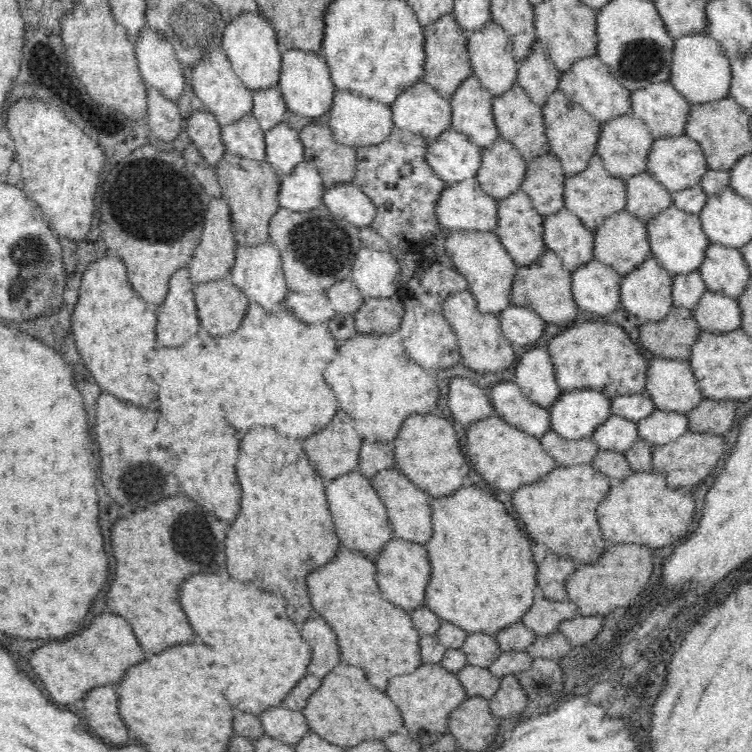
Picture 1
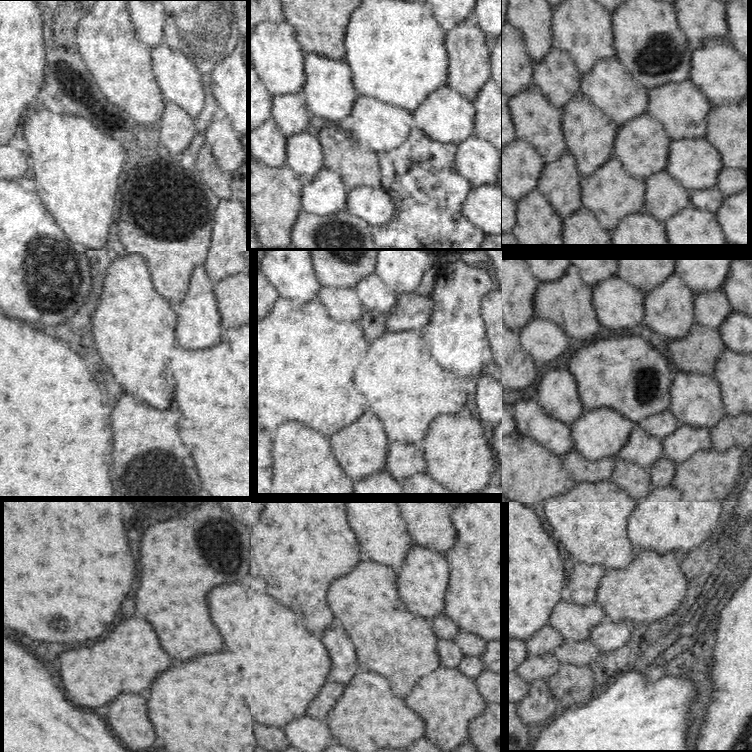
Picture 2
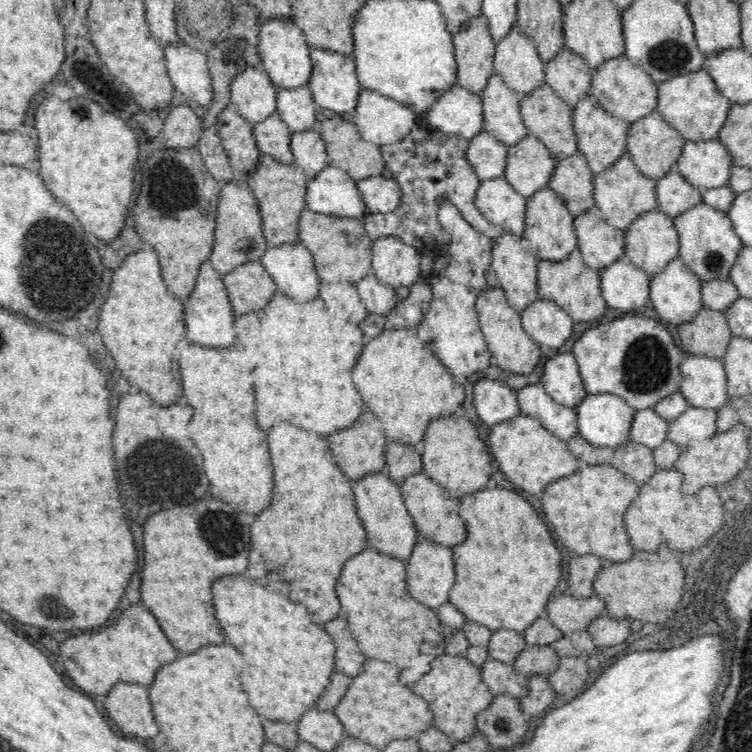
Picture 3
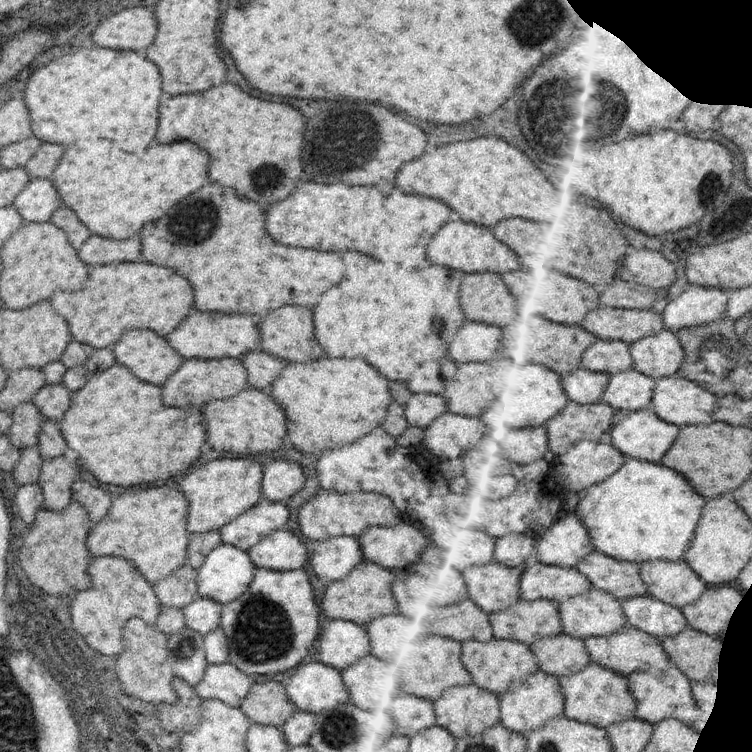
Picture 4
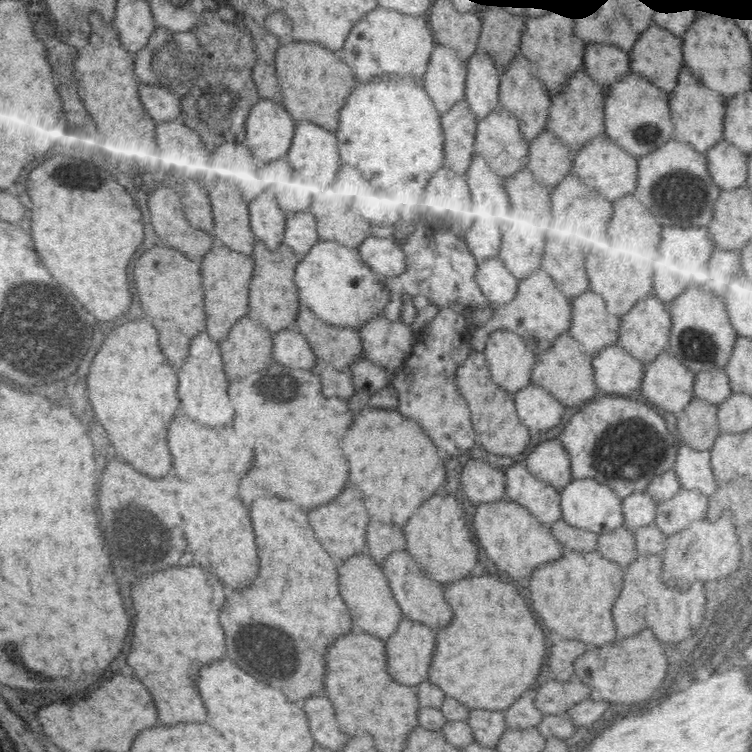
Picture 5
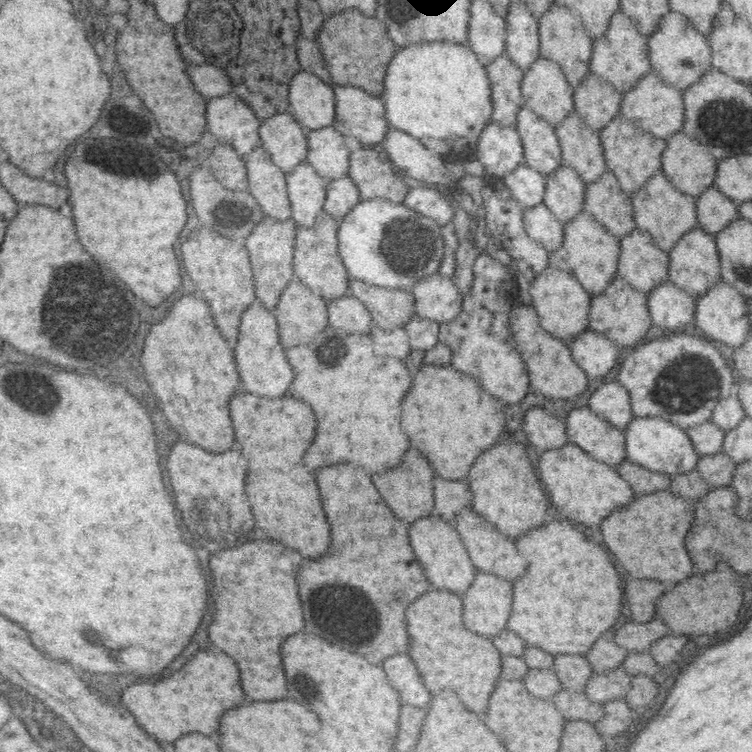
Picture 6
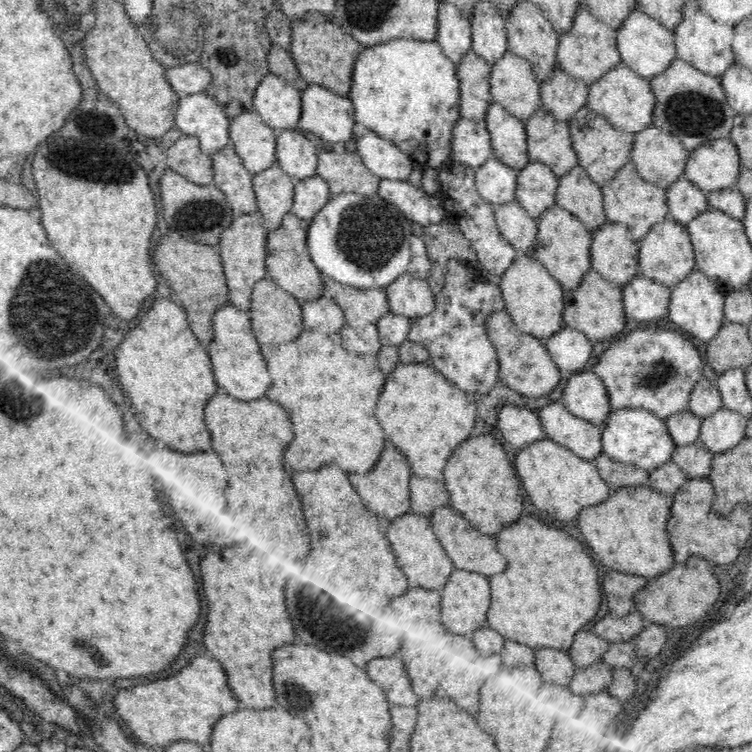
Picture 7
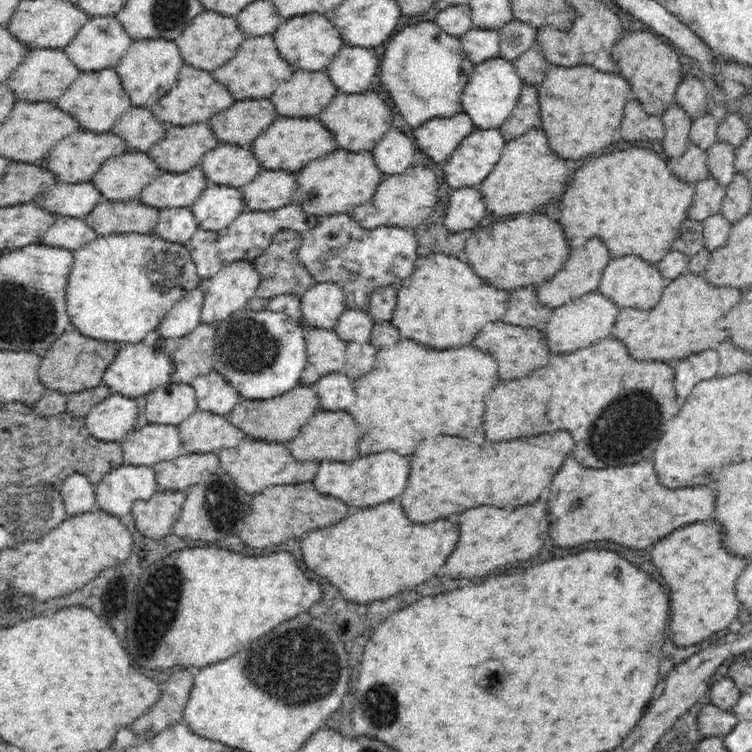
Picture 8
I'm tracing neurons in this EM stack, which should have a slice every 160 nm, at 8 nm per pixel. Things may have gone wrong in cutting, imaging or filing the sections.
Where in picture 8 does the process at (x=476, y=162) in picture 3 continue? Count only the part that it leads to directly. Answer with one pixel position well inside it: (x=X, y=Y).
(x=218, y=206)

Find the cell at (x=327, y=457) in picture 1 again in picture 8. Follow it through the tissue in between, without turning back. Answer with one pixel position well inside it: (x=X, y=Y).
(x=519, y=349)

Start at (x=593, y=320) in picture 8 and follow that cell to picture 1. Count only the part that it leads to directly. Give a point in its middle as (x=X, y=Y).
(x=361, y=521)

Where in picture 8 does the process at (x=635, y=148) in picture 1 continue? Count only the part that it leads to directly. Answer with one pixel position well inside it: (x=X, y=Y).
(x=212, y=39)

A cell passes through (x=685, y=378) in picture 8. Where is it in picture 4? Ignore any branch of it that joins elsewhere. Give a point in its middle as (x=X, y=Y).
(x=98, y=249)

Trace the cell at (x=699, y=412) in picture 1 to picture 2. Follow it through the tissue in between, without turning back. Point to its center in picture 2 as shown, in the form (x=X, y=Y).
(x=739, y=430)

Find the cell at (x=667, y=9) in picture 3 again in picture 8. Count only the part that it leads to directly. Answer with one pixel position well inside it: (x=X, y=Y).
(x=101, y=43)

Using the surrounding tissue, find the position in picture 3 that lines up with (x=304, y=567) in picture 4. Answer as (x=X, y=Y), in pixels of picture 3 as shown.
(x=580, y=357)

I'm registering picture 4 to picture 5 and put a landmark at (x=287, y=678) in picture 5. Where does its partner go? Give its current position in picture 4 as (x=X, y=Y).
(x=152, y=239)

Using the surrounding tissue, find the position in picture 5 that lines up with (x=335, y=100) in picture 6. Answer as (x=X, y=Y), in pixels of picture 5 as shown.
(x=299, y=141)

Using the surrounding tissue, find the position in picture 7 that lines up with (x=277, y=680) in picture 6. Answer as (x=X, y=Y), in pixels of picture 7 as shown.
(x=253, y=678)

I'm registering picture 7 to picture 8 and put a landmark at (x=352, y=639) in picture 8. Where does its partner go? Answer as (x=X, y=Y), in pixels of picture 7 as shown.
(x=91, y=369)

